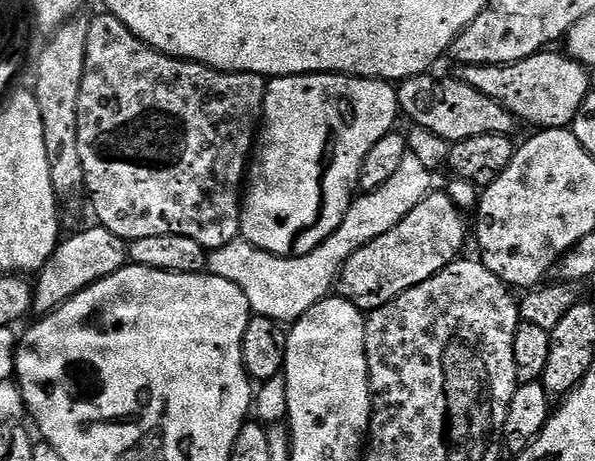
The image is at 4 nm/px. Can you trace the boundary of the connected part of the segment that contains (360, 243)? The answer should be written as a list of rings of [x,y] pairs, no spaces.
[[[405,154],[403,164],[395,171],[395,176],[387,180],[387,184],[354,197],[339,228],[335,228],[335,232],[331,232],[331,236],[319,244],[319,248],[298,258],[280,258],[278,254],[260,250],[238,236],[231,244],[223,244],[223,248],[208,251],[208,273],[223,280],[231,280],[231,284],[235,284],[235,288],[247,296],[249,309],[256,317],[292,324],[316,302],[330,297],[337,274],[349,257],[359,252],[359,248],[371,244],[371,240],[383,236],[383,232],[391,232],[395,224],[403,221],[430,194],[434,189],[433,177],[434,171],[427,169],[418,156]]]

